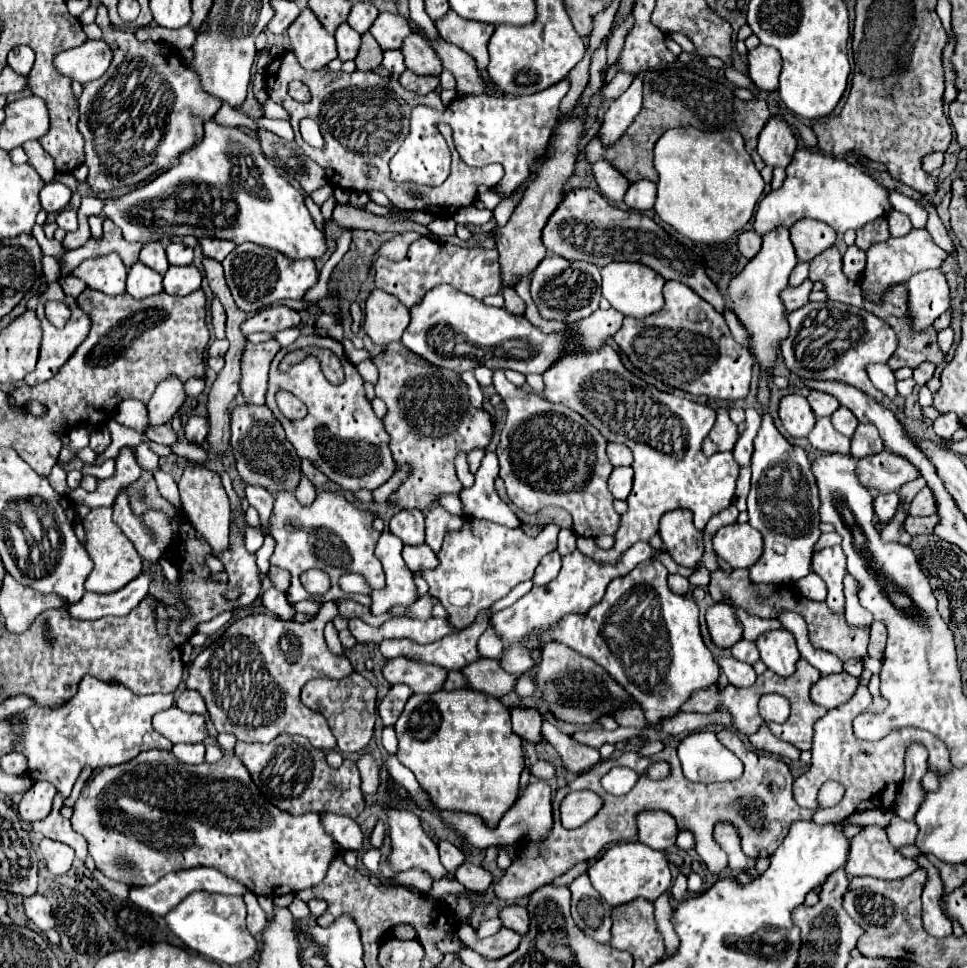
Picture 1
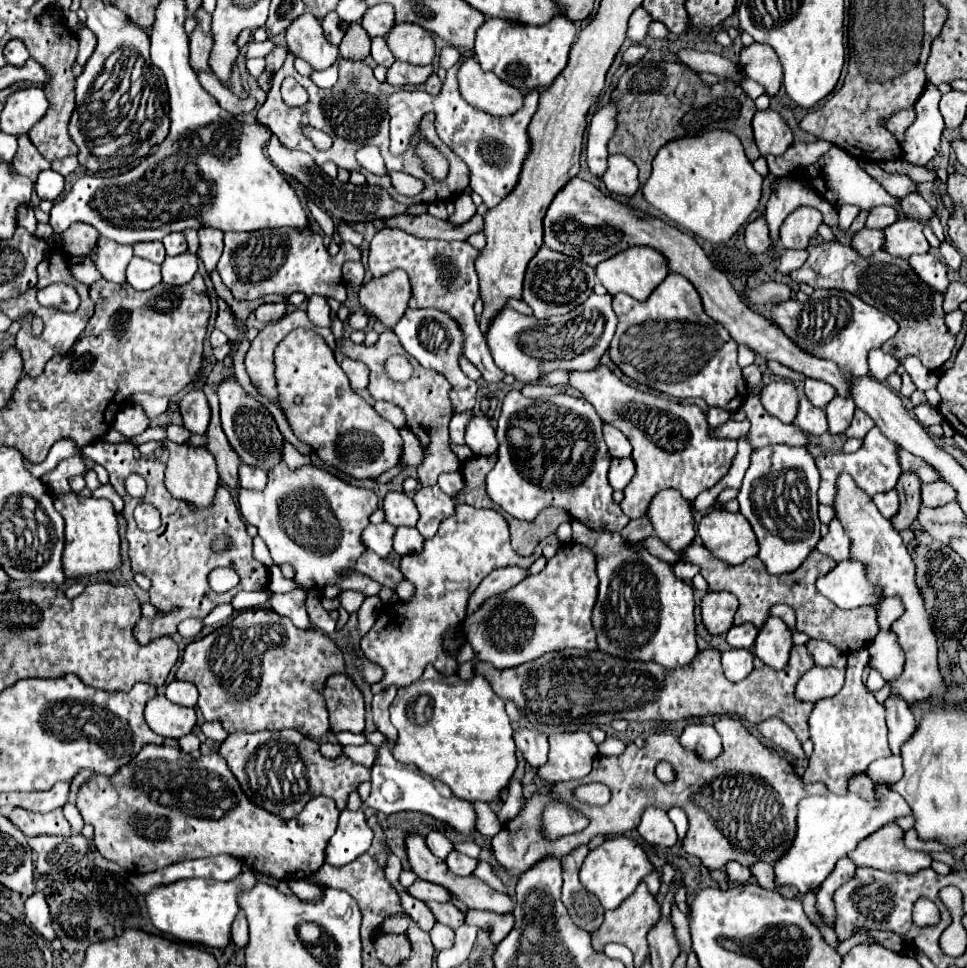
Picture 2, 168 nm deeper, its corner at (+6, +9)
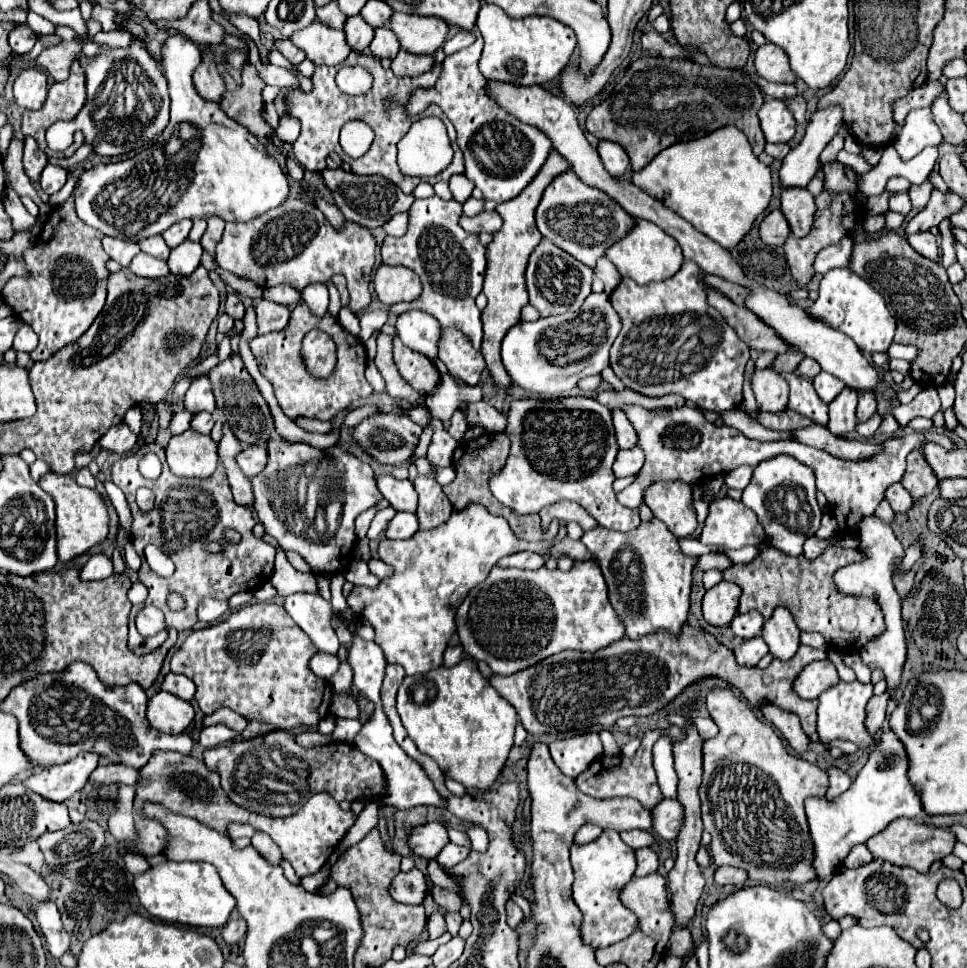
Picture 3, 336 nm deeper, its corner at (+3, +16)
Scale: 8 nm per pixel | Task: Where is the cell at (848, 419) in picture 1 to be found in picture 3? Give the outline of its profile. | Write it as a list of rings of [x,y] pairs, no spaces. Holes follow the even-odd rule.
[[[845,388],[831,404],[829,404],[829,424],[827,428],[841,436],[847,432],[853,432],[857,420],[855,420],[855,408],[857,408],[857,392],[851,388]]]

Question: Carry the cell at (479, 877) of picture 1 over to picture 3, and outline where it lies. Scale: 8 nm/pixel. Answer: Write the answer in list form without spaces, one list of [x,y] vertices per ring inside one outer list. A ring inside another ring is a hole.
[[[447,844],[443,850],[441,850],[441,854],[439,854],[439,858],[437,858],[437,862],[443,866],[443,868],[453,868],[455,864],[459,864],[461,860],[465,860],[467,856],[469,856],[469,848],[465,848],[465,846],[457,846],[457,844]]]

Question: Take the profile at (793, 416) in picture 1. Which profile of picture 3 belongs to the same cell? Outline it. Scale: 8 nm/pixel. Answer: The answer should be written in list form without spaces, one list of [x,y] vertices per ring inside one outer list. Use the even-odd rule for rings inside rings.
[[[755,370],[753,392],[761,412],[783,412],[787,408],[787,380],[771,370]]]

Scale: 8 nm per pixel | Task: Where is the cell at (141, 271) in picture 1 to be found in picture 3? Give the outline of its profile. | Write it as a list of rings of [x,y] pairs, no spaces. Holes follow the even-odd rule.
[[[139,252],[139,254],[131,260],[129,268],[131,268],[137,276],[143,276],[143,278],[163,278],[163,276],[169,274],[169,268],[167,268],[167,264],[165,264],[163,260],[153,258],[153,256],[147,256],[145,252]]]

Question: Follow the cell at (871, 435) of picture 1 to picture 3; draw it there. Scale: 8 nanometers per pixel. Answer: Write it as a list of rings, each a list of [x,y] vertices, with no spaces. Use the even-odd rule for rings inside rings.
[[[859,392],[859,406],[857,406],[857,422],[867,422],[877,410],[875,396],[869,392]]]

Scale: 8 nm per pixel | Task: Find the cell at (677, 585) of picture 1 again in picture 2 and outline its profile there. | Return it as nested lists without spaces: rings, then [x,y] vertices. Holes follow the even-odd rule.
[[[678,561],[674,565],[674,575],[678,579],[684,579],[684,581],[692,581],[696,575],[700,573],[700,567],[694,565],[694,563],[688,563],[688,561]]]

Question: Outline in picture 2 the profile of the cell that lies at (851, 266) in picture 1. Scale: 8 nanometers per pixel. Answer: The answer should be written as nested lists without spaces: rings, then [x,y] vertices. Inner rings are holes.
[[[872,229],[858,231],[852,241],[852,247],[860,251],[860,255],[870,255],[882,245],[884,245],[884,231],[872,231]]]

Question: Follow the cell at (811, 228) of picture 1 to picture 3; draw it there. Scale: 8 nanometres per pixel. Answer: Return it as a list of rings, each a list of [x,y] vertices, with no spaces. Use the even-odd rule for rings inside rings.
[[[783,188],[781,192],[781,212],[785,214],[793,236],[803,238],[811,232],[813,218],[817,212],[815,198],[805,188]]]

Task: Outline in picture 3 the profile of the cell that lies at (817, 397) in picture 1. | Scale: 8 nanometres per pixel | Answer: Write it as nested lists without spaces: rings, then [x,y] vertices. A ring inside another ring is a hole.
[[[819,372],[813,378],[813,386],[815,386],[815,392],[821,396],[821,400],[827,402],[827,404],[845,388],[845,384],[839,378],[835,378],[835,376],[827,374],[827,372]]]

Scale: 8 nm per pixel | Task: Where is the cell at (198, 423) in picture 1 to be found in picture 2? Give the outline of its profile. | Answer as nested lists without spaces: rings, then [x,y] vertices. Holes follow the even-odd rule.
[[[192,389],[182,397],[180,413],[186,429],[192,433],[206,433],[210,423],[210,405],[202,389]]]

